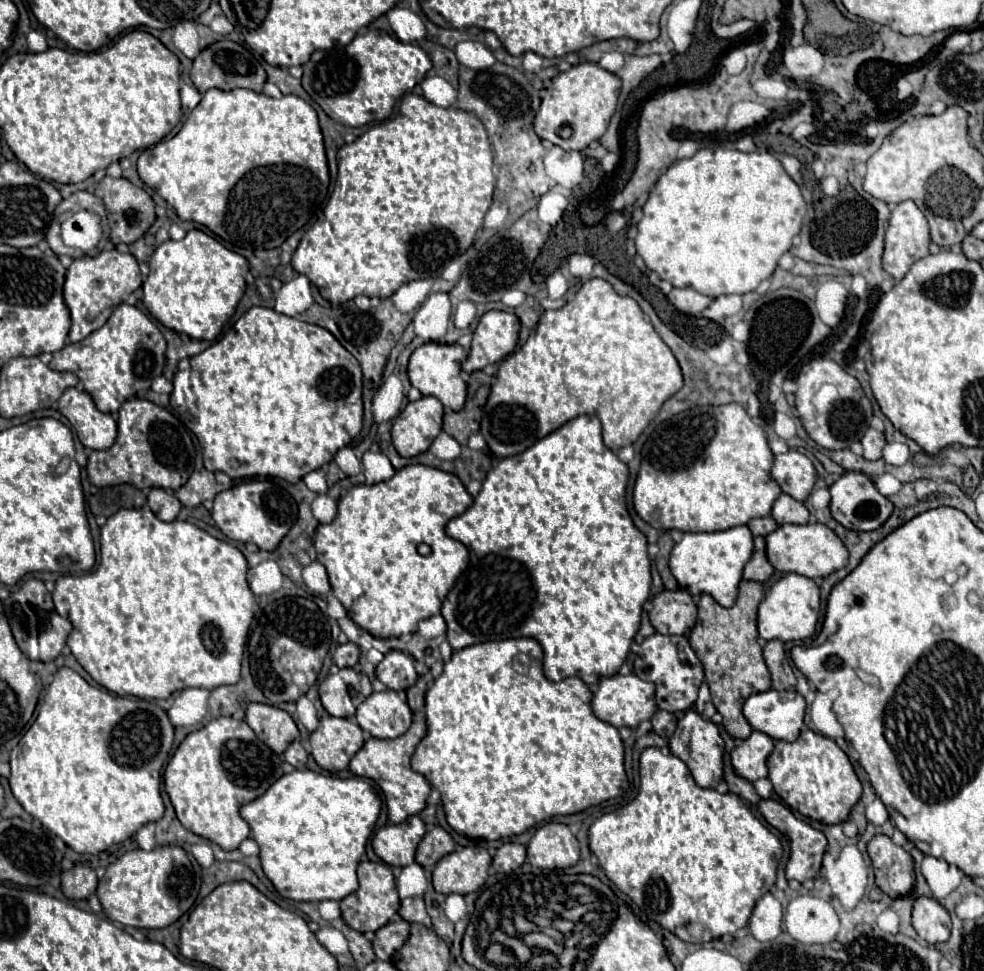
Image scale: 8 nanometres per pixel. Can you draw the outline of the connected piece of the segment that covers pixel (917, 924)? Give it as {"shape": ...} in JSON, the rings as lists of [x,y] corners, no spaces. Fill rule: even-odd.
{"shape":[[[929,897],[915,899],[913,905],[913,927],[921,939],[931,945],[943,943],[951,935],[951,917],[939,901]]]}

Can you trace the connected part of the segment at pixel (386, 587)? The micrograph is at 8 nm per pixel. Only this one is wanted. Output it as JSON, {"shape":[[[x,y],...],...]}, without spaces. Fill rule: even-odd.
{"shape":[[[407,465],[389,481],[371,487],[357,485],[339,499],[337,517],[333,523],[317,527],[313,545],[317,551],[317,561],[327,569],[333,595],[341,601],[349,615],[353,613],[351,619],[355,625],[369,631],[373,637],[389,639],[415,633],[419,621],[439,615],[443,599],[469,563],[467,547],[461,541],[451,539],[445,533],[445,525],[471,505],[473,497],[467,493],[457,475],[427,465]],[[419,543],[427,543],[433,549],[431,555],[419,555]]]}

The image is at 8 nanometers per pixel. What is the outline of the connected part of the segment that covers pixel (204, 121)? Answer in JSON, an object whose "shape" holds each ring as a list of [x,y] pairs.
{"shape":[[[249,89],[207,91],[173,139],[147,147],[139,155],[137,169],[141,181],[157,191],[181,221],[197,221],[241,249],[253,249],[253,245],[275,249],[311,221],[319,205],[325,205],[329,189],[329,167],[317,111],[297,95],[273,99]]]}

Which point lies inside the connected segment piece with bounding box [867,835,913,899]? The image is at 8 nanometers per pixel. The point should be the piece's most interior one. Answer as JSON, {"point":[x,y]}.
{"point":[883,852]}

